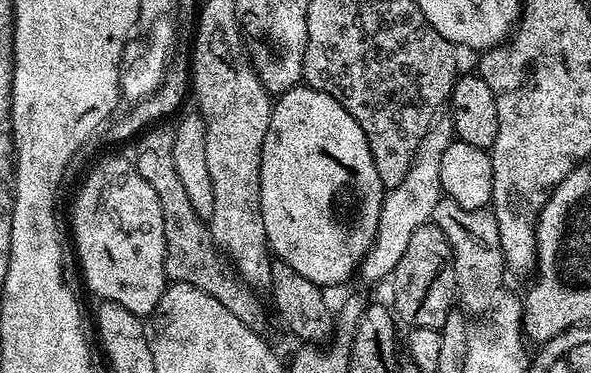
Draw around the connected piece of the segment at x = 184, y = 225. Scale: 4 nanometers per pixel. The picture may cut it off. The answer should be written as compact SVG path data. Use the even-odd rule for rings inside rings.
M153 126L142 131L137 144L135 163L138 174L159 194L159 202L163 206L165 219L165 235L167 239L167 255L165 256L165 274L170 281L179 284L190 284L207 294L211 298L219 298L243 326L253 332L261 332L265 324L265 308L256 291L244 283L236 271L231 267L220 248L213 243L213 235L209 232L209 225L202 216L191 206L187 199L187 192L179 182L179 174L175 170L175 134L173 128ZM178 236L181 240L175 240Z

